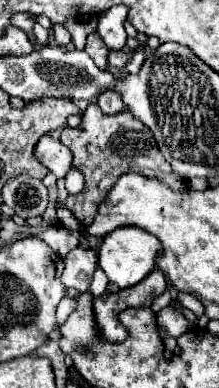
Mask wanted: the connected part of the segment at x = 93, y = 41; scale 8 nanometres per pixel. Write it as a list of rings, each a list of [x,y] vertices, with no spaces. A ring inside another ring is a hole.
[[[96,32],[86,38],[86,48],[84,50],[90,54],[90,58],[94,58],[96,66],[100,66],[102,70],[108,68],[108,48]]]

